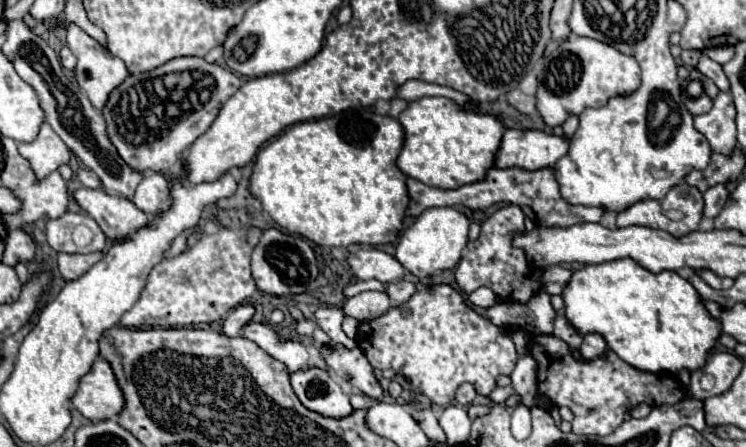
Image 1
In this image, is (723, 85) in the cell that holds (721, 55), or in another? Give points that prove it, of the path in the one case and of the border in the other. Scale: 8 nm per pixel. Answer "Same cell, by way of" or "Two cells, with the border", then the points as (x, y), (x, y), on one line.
Two cells, with the border (703, 54), (707, 55), (708, 57), (710, 57), (710, 59), (713, 59), (714, 61), (716, 61), (716, 63), (720, 63), (720, 65), (723, 66)

